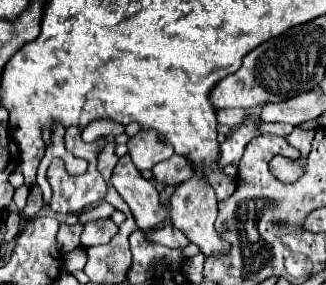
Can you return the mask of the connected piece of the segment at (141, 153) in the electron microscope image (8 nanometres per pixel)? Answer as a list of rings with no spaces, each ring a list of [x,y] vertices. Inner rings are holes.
[[[153,129],[139,131],[135,137],[129,139],[127,147],[129,147],[129,155],[131,155],[135,167],[141,171],[153,169],[157,163],[161,163],[173,155],[173,147],[167,143],[161,143],[157,131],[153,131]]]

